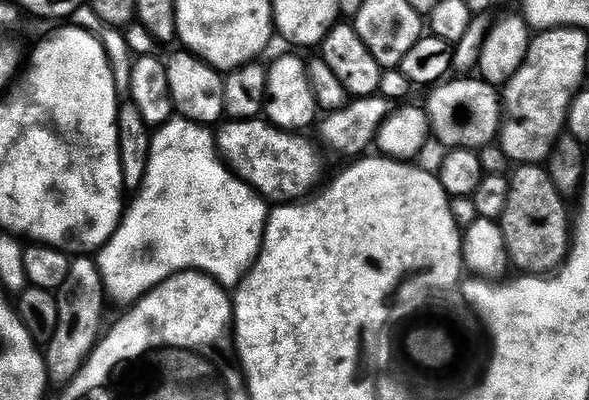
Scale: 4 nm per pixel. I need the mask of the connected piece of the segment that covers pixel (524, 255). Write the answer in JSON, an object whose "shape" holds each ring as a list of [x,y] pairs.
{"shape":[[[521,165],[511,175],[507,193],[507,209],[503,209],[499,222],[503,229],[503,241],[507,241],[510,264],[514,268],[518,267],[521,270],[518,272],[525,275],[545,277],[556,272],[564,264],[571,250],[571,215],[569,219],[569,211],[565,208],[567,201],[562,197],[559,189],[550,183],[549,172],[541,165]]]}

